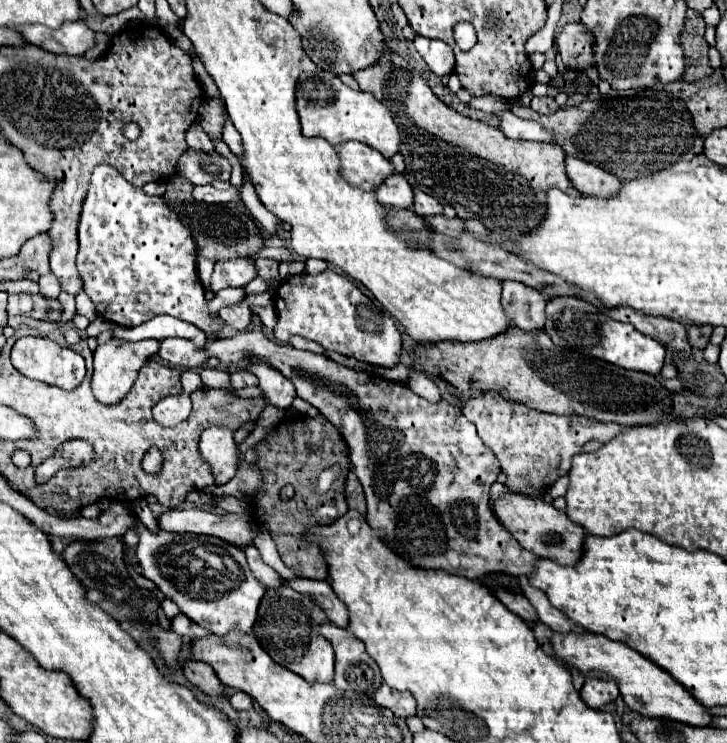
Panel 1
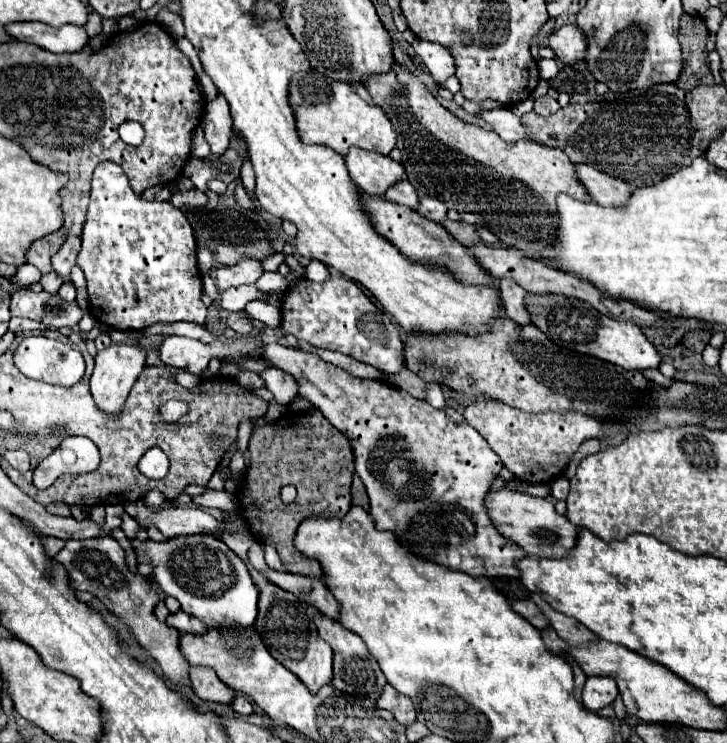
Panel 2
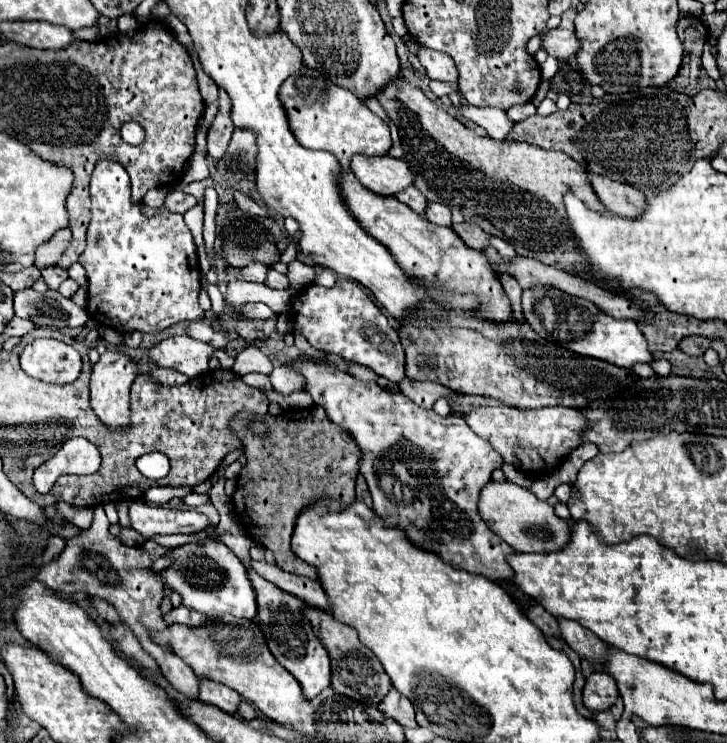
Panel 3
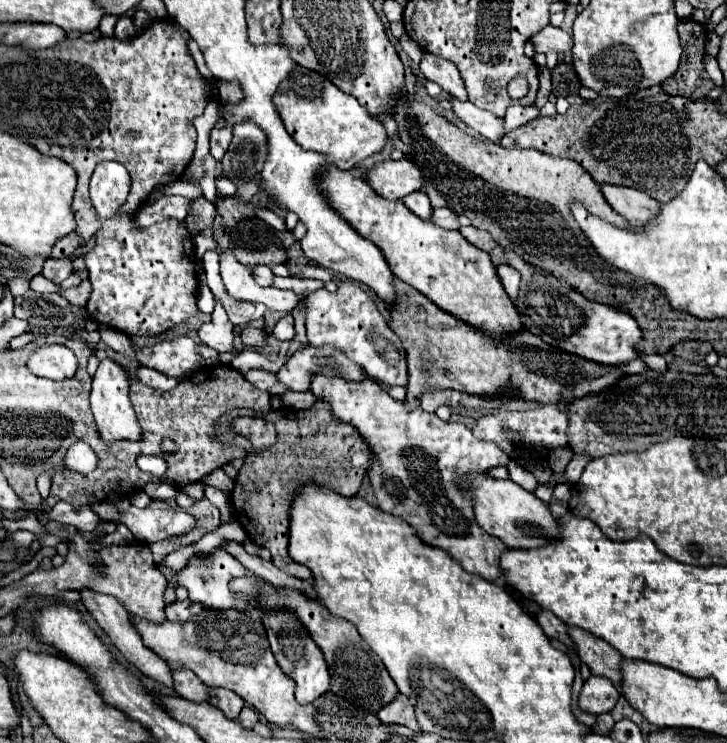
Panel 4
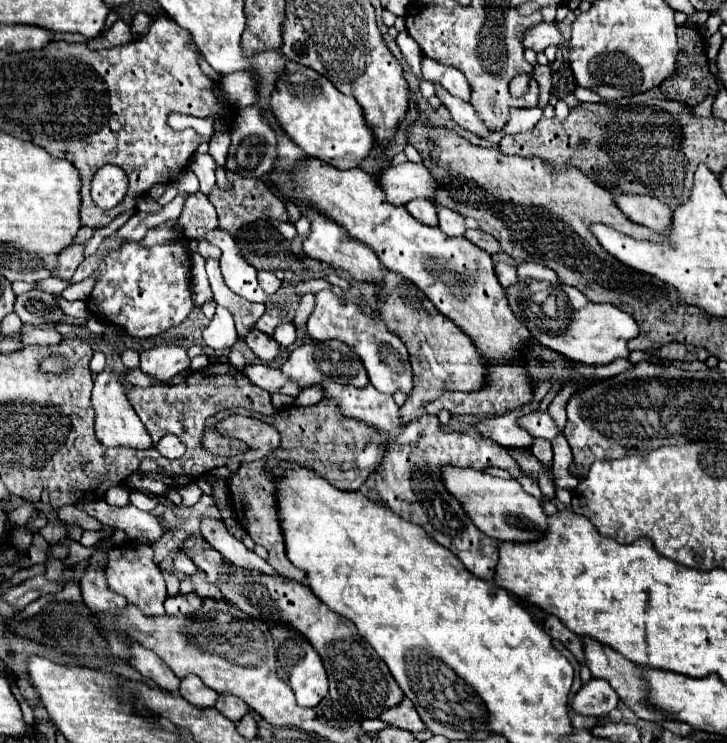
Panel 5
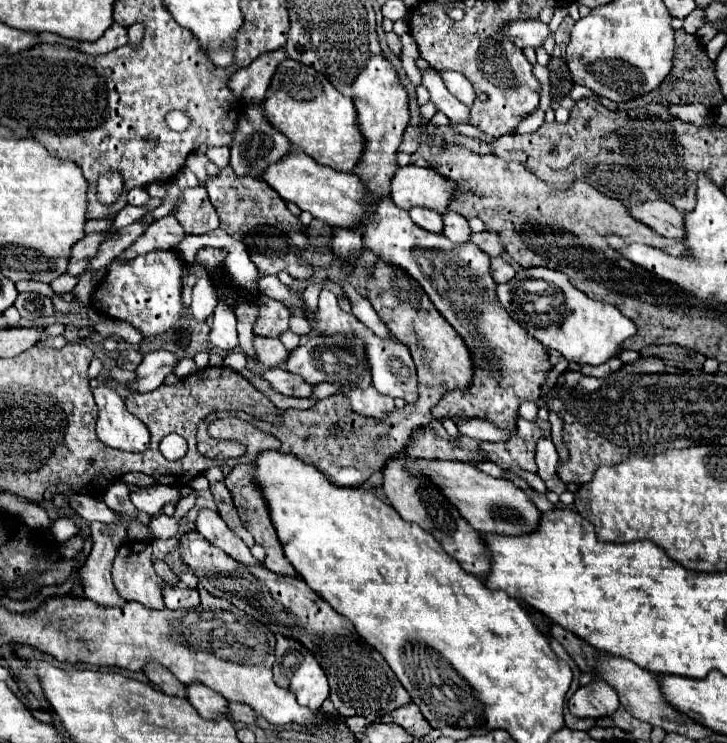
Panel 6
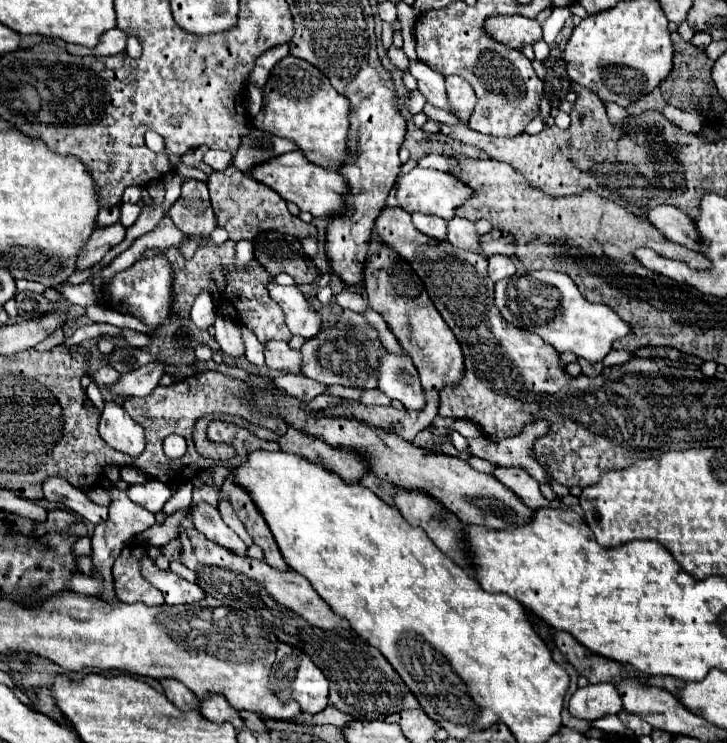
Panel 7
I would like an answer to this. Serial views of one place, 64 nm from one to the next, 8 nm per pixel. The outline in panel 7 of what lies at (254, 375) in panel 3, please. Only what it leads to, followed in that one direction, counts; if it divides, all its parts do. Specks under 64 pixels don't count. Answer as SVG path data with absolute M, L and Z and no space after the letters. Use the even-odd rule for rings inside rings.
M278 372L278 374L274 374L272 382L274 382L274 386L280 392L284 392L284 394L288 394L292 398L298 398L302 402L312 400L314 396L322 394L324 388L326 388L320 382L314 382L314 380L308 380L302 374L290 374L290 372Z

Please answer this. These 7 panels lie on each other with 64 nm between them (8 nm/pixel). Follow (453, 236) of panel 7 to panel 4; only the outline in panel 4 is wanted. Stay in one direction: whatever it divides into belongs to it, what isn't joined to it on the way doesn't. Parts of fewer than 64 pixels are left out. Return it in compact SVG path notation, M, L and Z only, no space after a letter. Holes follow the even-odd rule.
M436 208L432 212L432 218L430 218L436 226L440 228L448 228L448 230L458 230L460 224L456 220L456 214L450 210L450 208Z

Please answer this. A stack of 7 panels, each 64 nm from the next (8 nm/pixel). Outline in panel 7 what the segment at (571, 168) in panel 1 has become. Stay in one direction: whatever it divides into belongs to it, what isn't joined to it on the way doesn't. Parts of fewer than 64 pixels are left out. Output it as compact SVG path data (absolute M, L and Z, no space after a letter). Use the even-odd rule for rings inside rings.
M656 206L646 212L646 220L654 224L654 228L664 234L668 240L682 244L690 250L698 250L698 234L694 222L680 212L676 206Z

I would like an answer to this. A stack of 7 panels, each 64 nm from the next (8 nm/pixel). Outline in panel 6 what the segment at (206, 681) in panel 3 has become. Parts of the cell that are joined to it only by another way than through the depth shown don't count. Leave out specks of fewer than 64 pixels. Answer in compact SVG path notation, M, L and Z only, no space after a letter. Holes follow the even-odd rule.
M228 702L228 714L230 714L230 718L234 722L242 722L246 726L254 726L256 724L256 714L246 704Z

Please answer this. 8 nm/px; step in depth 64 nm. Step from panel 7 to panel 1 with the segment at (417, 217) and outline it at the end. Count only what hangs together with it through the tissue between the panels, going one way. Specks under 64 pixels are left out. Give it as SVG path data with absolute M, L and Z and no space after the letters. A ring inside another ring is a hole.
M392 174L384 184L376 186L376 198L390 208L408 208L412 204L412 188L402 174Z

